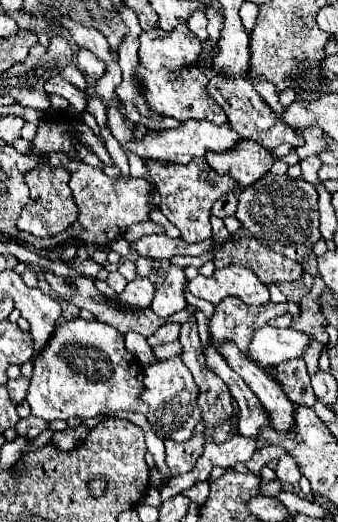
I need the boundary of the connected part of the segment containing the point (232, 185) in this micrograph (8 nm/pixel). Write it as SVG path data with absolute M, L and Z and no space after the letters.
M194 158L188 164L178 162L160 162L160 160L144 160L148 174L152 176L158 192L160 192L160 208L166 218L182 232L182 238L188 244L204 242L212 238L210 228L210 210L218 198L224 194L240 194L238 182L230 174L214 174L212 166L202 158Z

